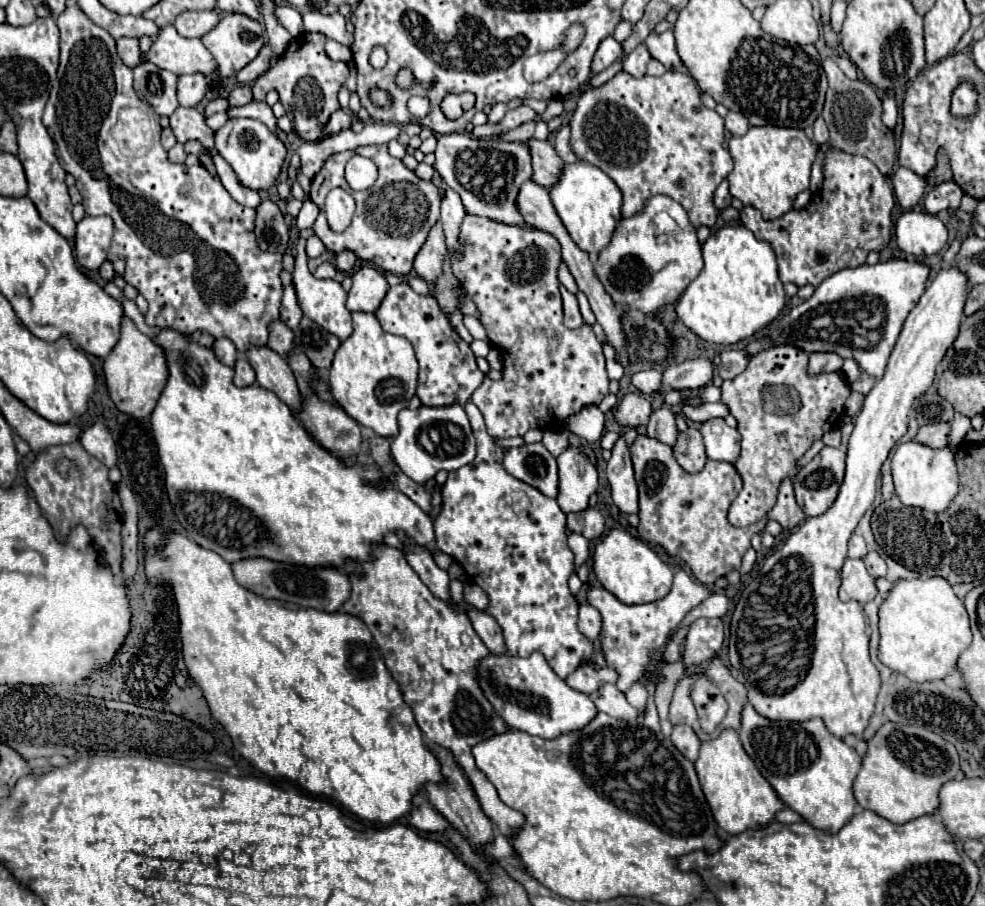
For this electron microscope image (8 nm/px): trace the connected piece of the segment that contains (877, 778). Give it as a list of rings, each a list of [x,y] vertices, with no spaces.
[[[886,722],[868,740],[868,752],[854,778],[852,792],[858,806],[872,810],[894,824],[904,824],[912,818],[938,812],[940,786],[960,774],[956,748],[936,732],[910,724]]]

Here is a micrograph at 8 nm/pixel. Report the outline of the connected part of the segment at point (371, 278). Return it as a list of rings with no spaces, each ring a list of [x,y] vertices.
[[[360,266],[352,276],[352,288],[348,292],[346,308],[350,312],[376,312],[382,298],[388,292],[388,282],[382,272],[378,272],[374,266]]]

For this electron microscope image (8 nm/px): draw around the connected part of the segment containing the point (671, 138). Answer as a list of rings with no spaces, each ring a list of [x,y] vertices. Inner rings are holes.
[[[620,70],[610,82],[600,88],[586,90],[572,116],[570,144],[580,160],[588,160],[602,172],[606,172],[624,194],[622,216],[630,218],[642,212],[646,200],[654,194],[666,194],[680,202],[690,216],[690,222],[698,226],[714,226],[718,210],[714,208],[712,194],[718,184],[732,170],[732,156],[724,148],[724,118],[702,104],[696,82],[690,74],[668,70],[664,76],[634,78]]]

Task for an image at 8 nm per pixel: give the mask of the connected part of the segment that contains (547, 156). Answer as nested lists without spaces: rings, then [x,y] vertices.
[[[530,138],[524,142],[530,148],[532,156],[532,180],[536,184],[542,184],[542,188],[550,190],[554,188],[554,180],[558,180],[558,172],[562,172],[564,160],[556,152],[554,144],[550,140],[536,140]]]

